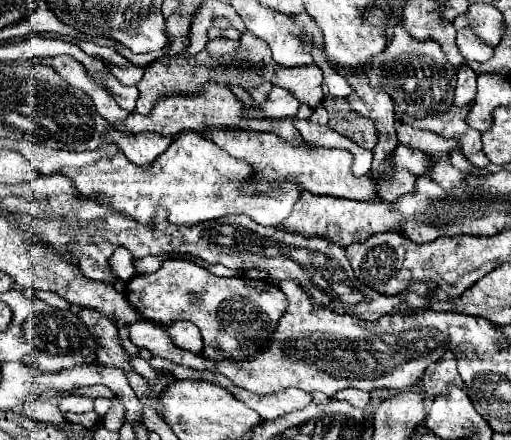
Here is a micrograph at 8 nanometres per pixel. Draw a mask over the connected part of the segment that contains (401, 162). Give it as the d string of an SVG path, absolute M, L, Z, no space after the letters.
M402 144L396 146L390 162L396 168L406 168L416 178L426 176L430 172L430 158L426 158L426 154L422 154L422 150L414 150L410 146L402 146Z

